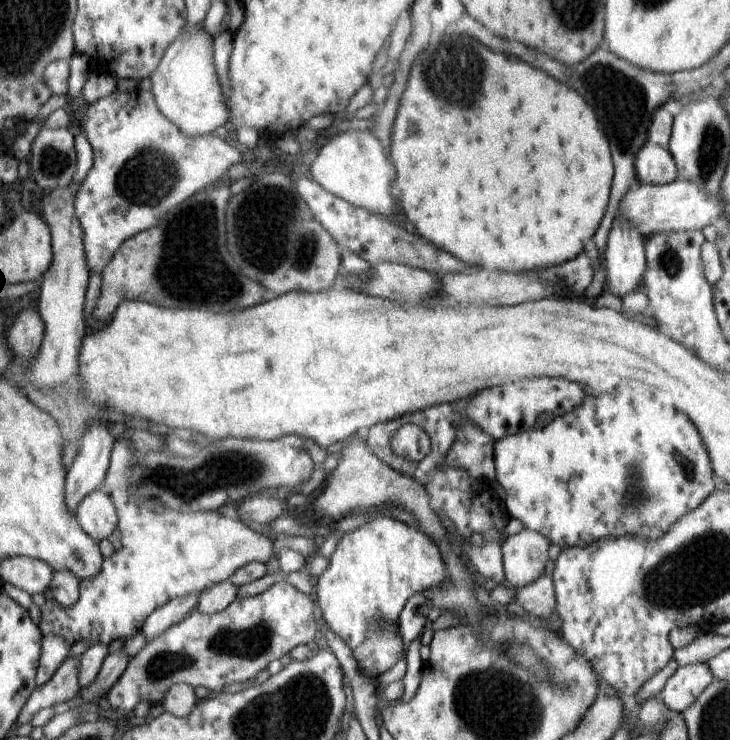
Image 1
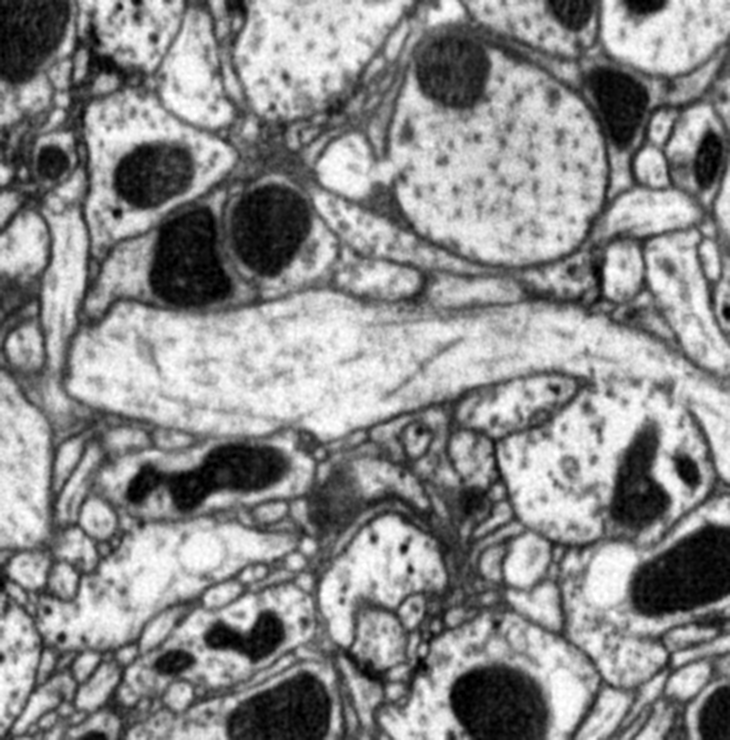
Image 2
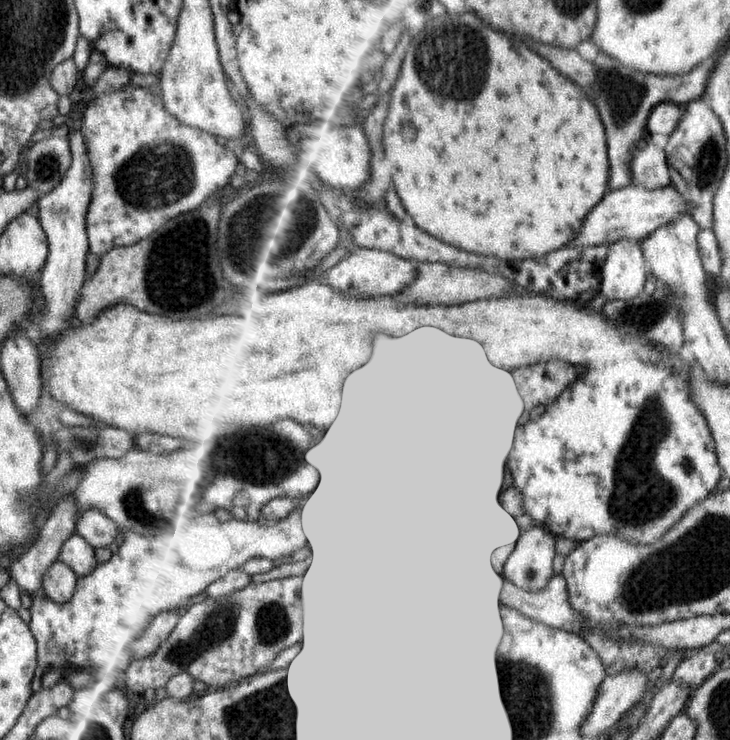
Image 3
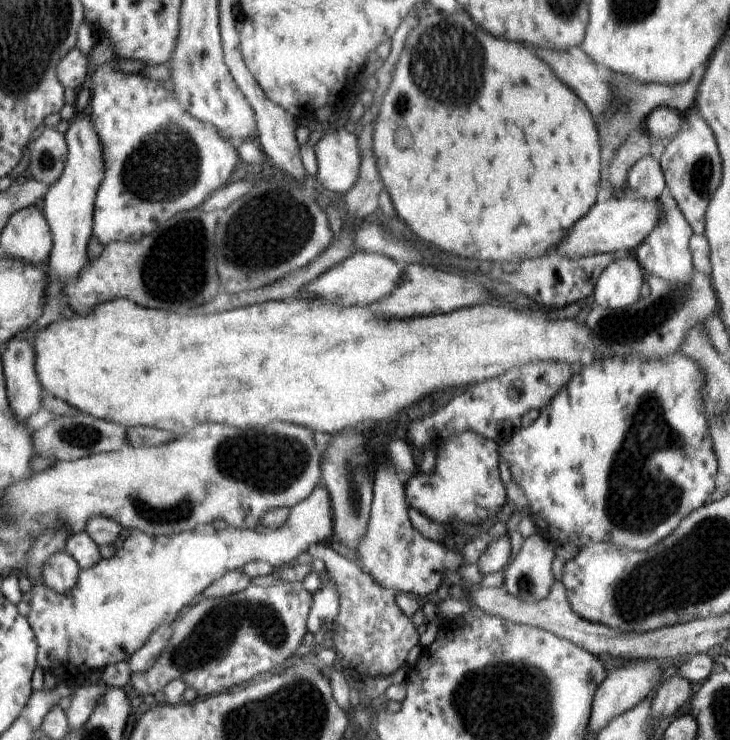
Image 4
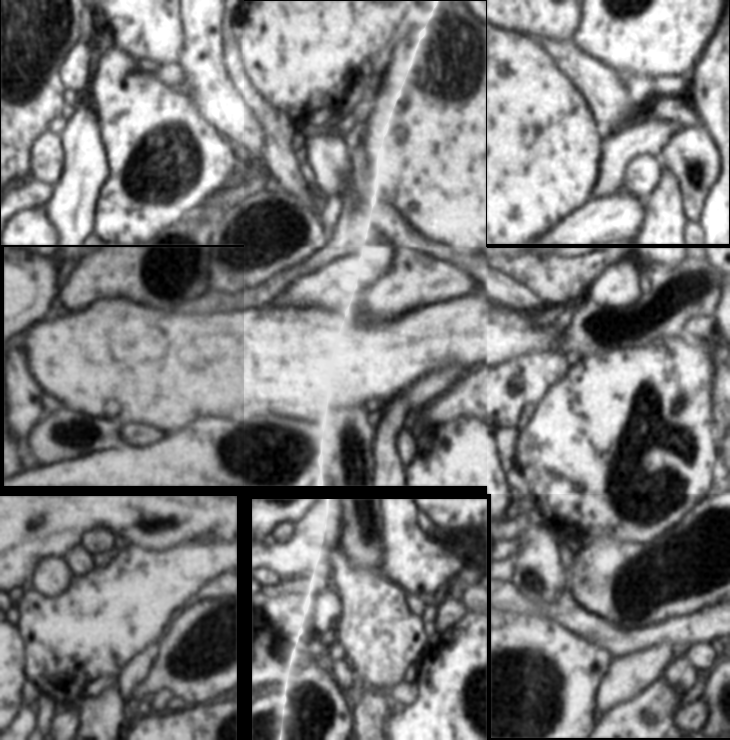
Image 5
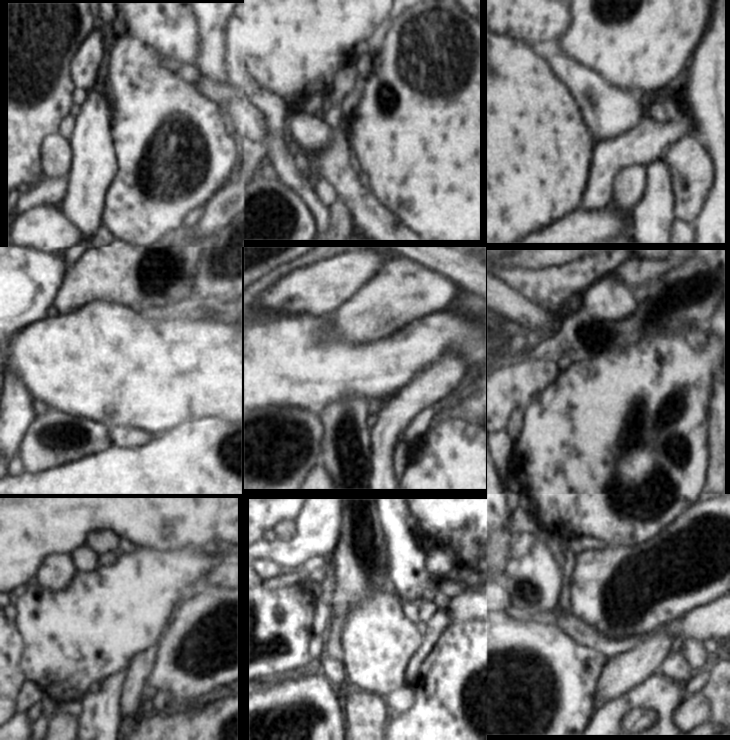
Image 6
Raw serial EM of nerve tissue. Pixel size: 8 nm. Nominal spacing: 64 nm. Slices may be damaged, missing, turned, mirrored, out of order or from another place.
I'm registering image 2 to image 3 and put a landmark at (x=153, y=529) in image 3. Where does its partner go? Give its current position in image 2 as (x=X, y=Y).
(x=155, y=523)

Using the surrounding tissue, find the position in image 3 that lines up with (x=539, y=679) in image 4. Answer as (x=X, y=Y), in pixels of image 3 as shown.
(x=542, y=673)

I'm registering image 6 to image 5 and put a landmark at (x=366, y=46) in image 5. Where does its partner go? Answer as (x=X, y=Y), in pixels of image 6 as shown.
(x=360, y=33)

